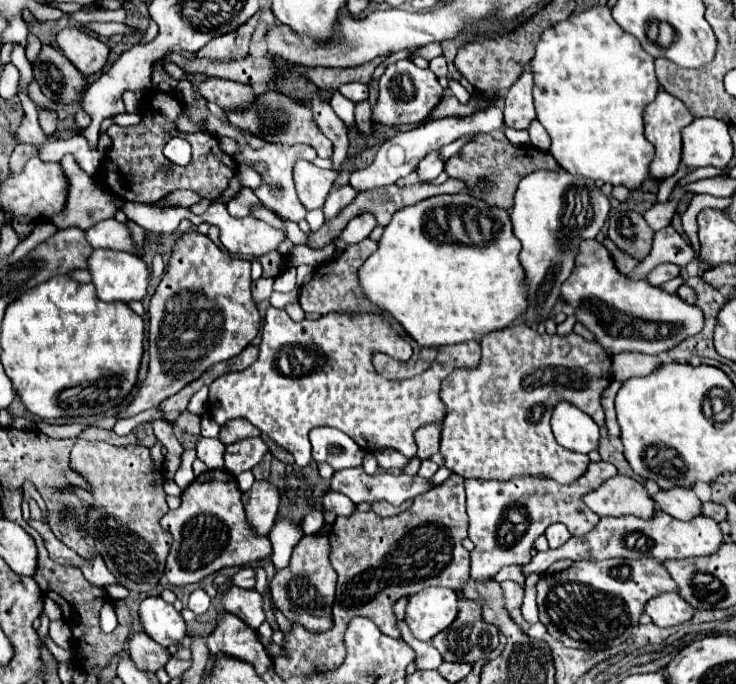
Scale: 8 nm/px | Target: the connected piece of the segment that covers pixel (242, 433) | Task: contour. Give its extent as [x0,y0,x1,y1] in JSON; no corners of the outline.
[219,419,261,445]

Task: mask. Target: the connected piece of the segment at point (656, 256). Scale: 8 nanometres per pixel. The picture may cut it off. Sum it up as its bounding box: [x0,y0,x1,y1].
[627,225,695,279]

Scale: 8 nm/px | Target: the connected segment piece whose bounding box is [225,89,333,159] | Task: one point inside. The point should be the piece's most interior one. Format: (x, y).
(277, 119)

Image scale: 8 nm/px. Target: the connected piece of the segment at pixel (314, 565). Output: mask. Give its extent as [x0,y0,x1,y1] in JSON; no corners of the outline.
[269,535,337,633]

